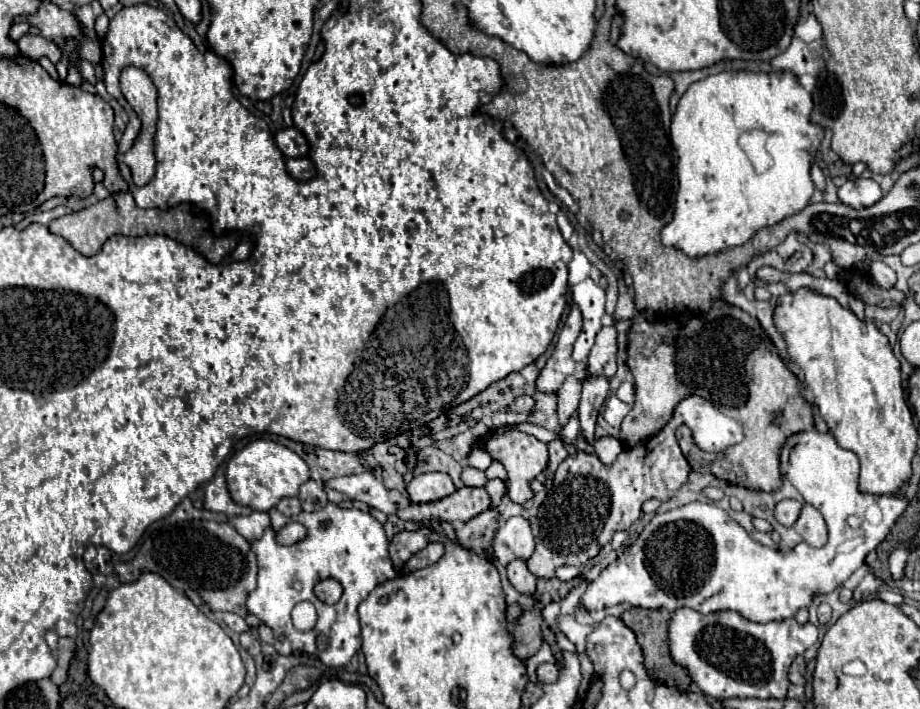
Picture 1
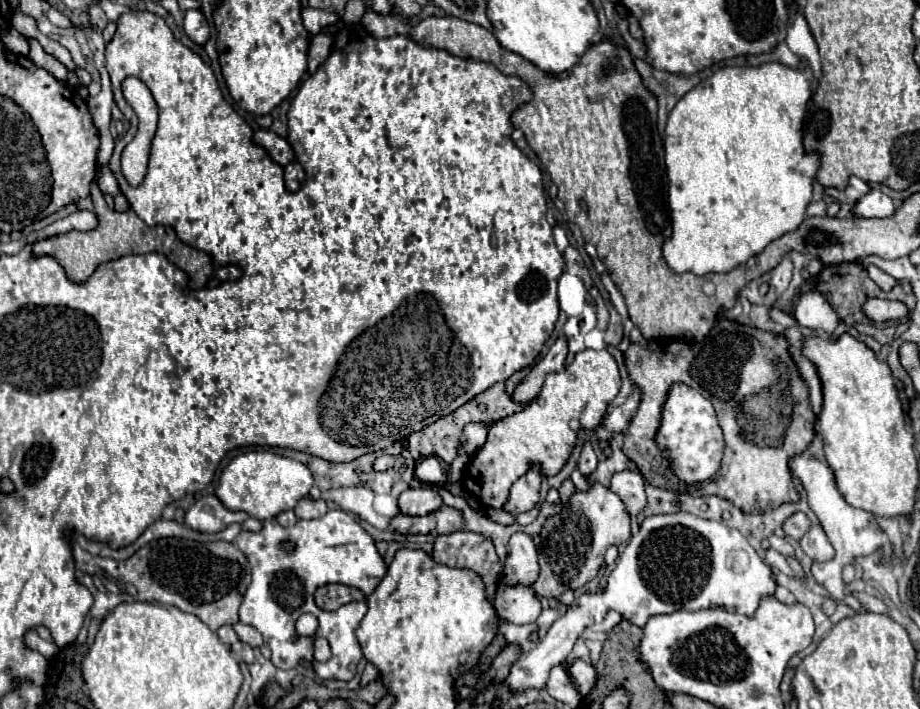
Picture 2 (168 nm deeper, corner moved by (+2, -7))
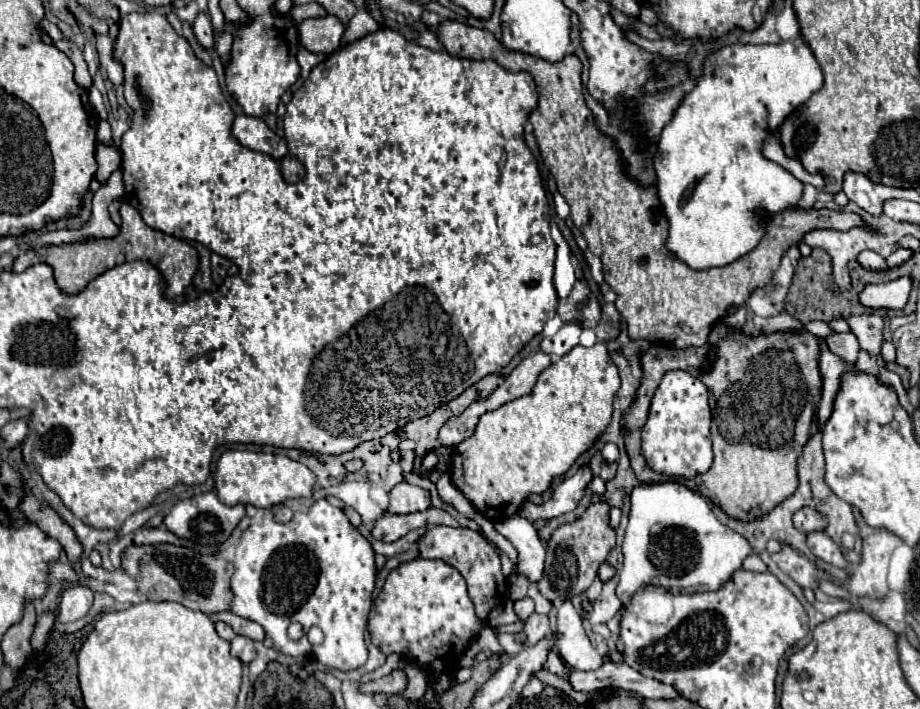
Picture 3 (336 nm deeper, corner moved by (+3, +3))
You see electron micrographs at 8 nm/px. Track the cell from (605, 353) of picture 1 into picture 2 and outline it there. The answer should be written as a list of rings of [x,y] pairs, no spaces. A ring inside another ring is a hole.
[[[605,348],[579,352],[571,366],[547,376],[541,394],[527,404],[523,412],[507,416],[489,428],[487,442],[473,454],[471,462],[463,470],[461,480],[465,488],[485,506],[501,508],[509,496],[511,484],[521,478],[531,464],[539,464],[543,476],[557,474],[575,446],[577,430],[593,430],[601,424],[609,402],[619,392],[619,386],[621,378],[617,362]]]

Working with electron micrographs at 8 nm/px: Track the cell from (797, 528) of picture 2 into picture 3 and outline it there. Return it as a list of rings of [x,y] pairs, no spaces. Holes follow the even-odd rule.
[[[802,508],[794,514],[794,526],[796,526],[796,530],[800,530],[804,534],[820,532],[828,526],[828,518],[814,508]]]

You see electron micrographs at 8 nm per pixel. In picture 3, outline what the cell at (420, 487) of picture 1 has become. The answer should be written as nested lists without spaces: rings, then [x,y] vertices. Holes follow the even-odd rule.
[[[400,482],[390,490],[390,502],[386,508],[390,514],[410,514],[426,508],[430,508],[430,494],[426,490],[408,482]]]

